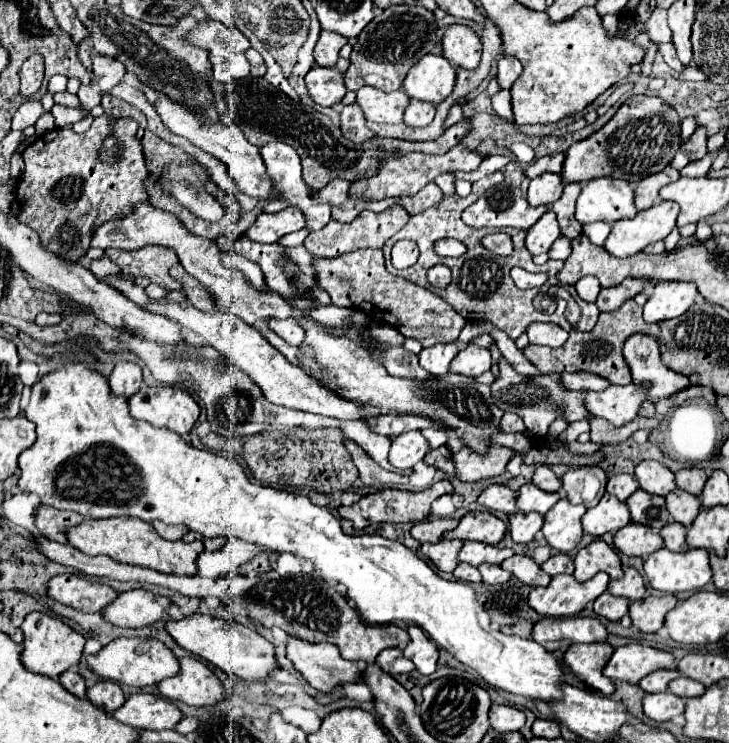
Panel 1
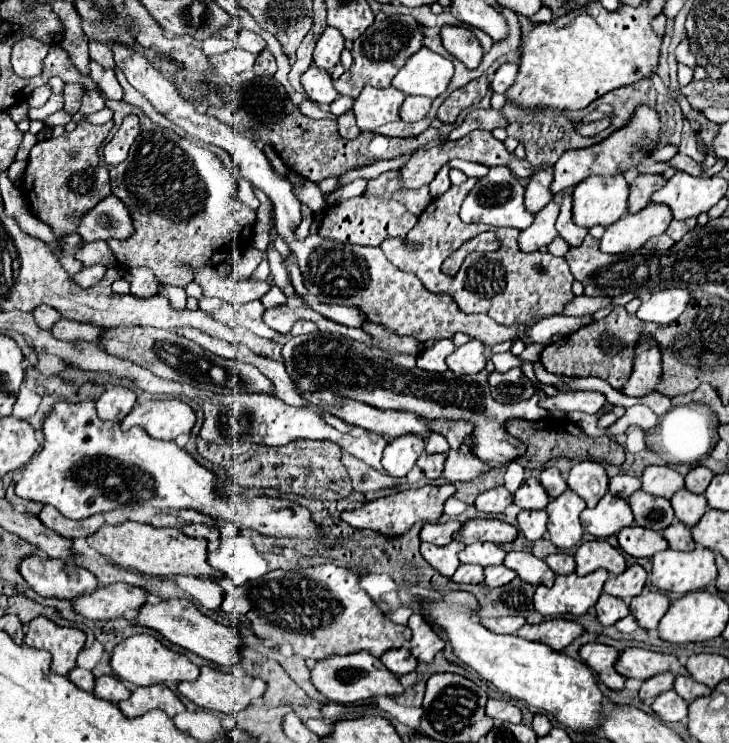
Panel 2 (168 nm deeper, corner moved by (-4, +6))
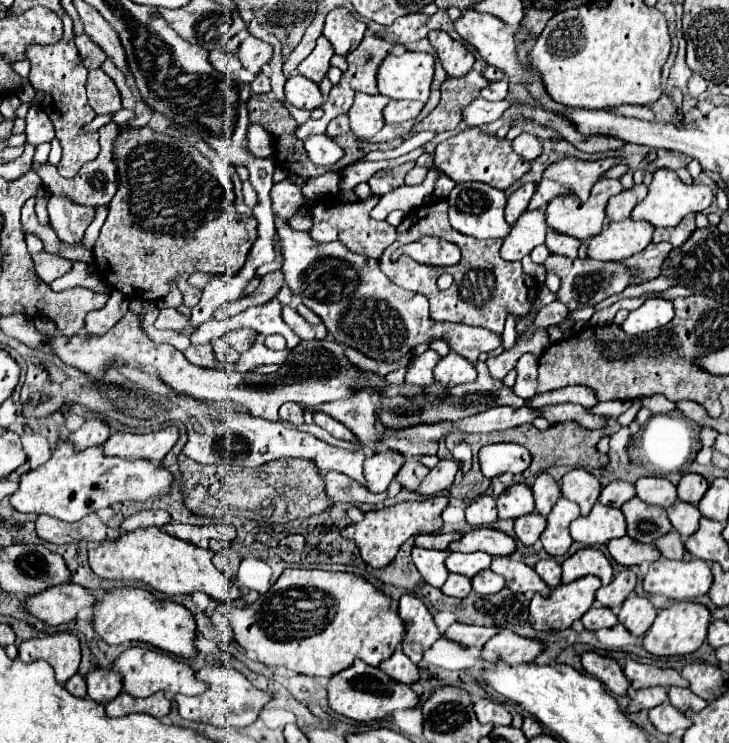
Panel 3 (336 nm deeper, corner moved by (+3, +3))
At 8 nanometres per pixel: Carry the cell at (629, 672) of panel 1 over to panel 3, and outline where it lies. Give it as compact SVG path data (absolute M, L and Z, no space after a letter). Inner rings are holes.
M627 660L623 674L631 680L631 686L635 690L651 688L651 686L665 686L665 688L671 688L671 686L687 688L689 686L689 682L685 678L681 678L679 672L673 668L663 670L663 668L655 668L649 664L639 664L635 660Z

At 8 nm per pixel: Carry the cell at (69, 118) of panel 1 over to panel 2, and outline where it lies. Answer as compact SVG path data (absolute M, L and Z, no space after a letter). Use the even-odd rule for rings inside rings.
M102 109L102 111L96 111L96 113L90 113L90 115L86 115L84 117L88 123L94 123L94 125L104 125L104 123L108 123L110 119L112 119L112 111L110 109Z

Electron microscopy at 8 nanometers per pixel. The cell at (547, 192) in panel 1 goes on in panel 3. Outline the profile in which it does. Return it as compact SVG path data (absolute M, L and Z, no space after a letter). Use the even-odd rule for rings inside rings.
M523 184L521 188L517 188L509 198L507 198L507 206L505 206L505 220L513 226L517 222L517 218L527 210L527 204L531 200L535 192L535 184Z

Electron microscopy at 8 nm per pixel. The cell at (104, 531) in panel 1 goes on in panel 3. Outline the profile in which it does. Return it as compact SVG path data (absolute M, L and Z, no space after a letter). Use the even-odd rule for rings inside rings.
M139 528L135 532L123 532L113 544L97 544L89 548L89 566L99 578L109 580L135 580L139 584L151 586L161 594L195 594L203 592L213 600L235 602L241 598L241 590L229 580L229 576L213 564L215 552L193 548L165 532L161 528Z

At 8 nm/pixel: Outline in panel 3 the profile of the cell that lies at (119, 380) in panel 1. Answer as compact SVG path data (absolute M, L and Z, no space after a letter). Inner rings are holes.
M85 420L79 430L71 432L67 440L73 444L77 452L91 448L91 446L101 446L109 438L109 426L103 420Z

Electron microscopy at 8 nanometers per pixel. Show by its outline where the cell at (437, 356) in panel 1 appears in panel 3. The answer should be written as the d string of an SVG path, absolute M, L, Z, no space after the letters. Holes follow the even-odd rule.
M433 350L423 352L421 356L411 358L405 374L405 382L413 386L431 386L433 380L433 366L439 362L439 356Z

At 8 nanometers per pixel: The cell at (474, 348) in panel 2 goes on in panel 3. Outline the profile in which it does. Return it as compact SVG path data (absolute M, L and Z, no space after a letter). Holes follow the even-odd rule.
M449 352L445 358L437 362L437 366L433 368L433 376L435 376L435 382L439 382L441 386L451 388L457 384L475 382L477 370L475 370L475 364L469 364L469 360L465 360L463 356Z

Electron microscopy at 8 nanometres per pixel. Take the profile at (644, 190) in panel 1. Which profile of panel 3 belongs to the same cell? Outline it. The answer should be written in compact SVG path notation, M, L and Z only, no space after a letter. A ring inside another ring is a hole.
M639 184L639 186L633 186L633 188L623 190L621 194L613 196L605 210L607 218L609 220L625 220L631 214L633 206L645 198L645 192L647 192L647 186Z

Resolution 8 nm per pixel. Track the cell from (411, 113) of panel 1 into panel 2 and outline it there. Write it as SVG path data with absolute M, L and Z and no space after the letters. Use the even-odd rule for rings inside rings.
M406 97L404 107L400 109L400 117L402 121L408 121L408 123L420 121L428 115L430 105L432 105L432 99L428 97Z

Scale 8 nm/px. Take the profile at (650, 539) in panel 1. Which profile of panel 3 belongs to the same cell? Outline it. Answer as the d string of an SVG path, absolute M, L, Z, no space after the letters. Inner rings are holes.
M621 536L607 544L611 558L621 566L639 566L643 562L655 562L661 558L661 552L655 544L641 544L629 536Z

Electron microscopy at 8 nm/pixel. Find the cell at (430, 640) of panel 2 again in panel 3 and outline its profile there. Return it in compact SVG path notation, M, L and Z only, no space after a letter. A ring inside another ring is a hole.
M403 594L399 600L399 612L407 620L407 632L403 638L403 652L405 656L419 664L423 652L433 646L441 638L433 614L425 606L425 602L413 594Z

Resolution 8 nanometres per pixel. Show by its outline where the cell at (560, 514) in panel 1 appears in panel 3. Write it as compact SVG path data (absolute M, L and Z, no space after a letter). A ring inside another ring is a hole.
M559 498L547 516L547 528L541 534L541 542L547 554L563 556L573 544L569 534L569 524L579 518L579 506L567 498Z

